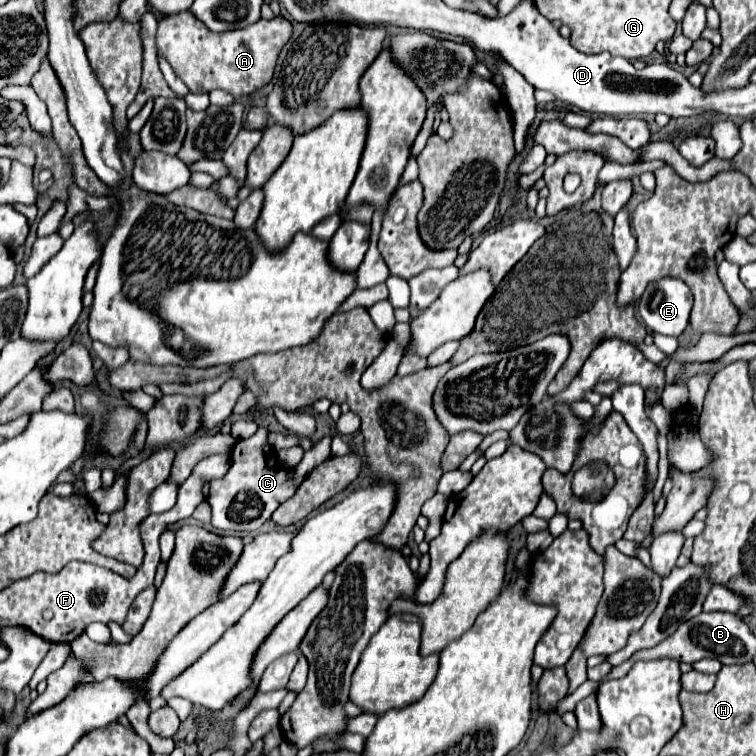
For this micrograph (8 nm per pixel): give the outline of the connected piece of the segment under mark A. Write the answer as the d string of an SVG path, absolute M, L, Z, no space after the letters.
M183 11L183 13L171 15L171 17L163 17L159 21L157 49L169 61L175 75L181 81L185 81L185 85L189 87L191 93L209 93L213 89L225 89L233 97L243 97L243 95L251 95L251 93L255 93L255 91L259 91L271 83L275 65L277 65L279 55L281 55L281 49L291 39L291 35L293 35L293 27L283 15L273 17L269 21L259 19L257 23L243 27L243 29L215 33L215 31L207 29L207 25L203 25L203 21L199 21L191 11Z

